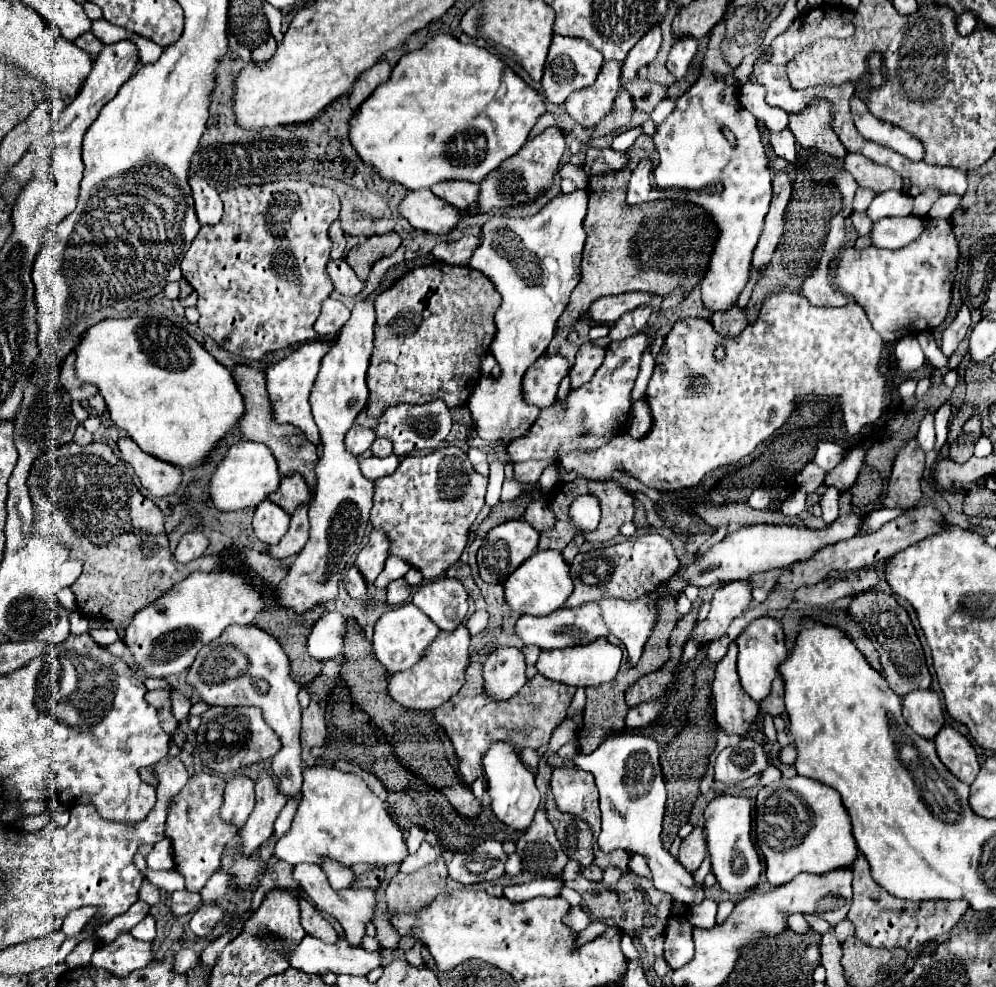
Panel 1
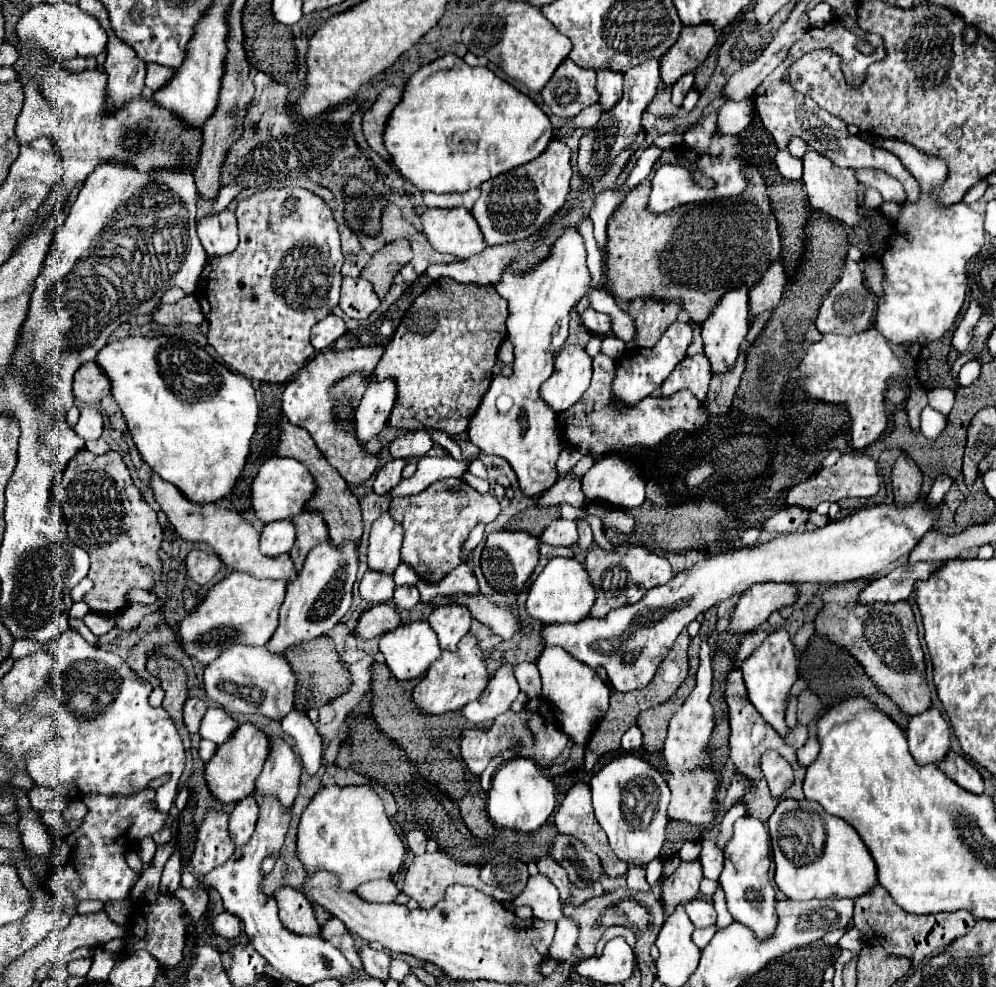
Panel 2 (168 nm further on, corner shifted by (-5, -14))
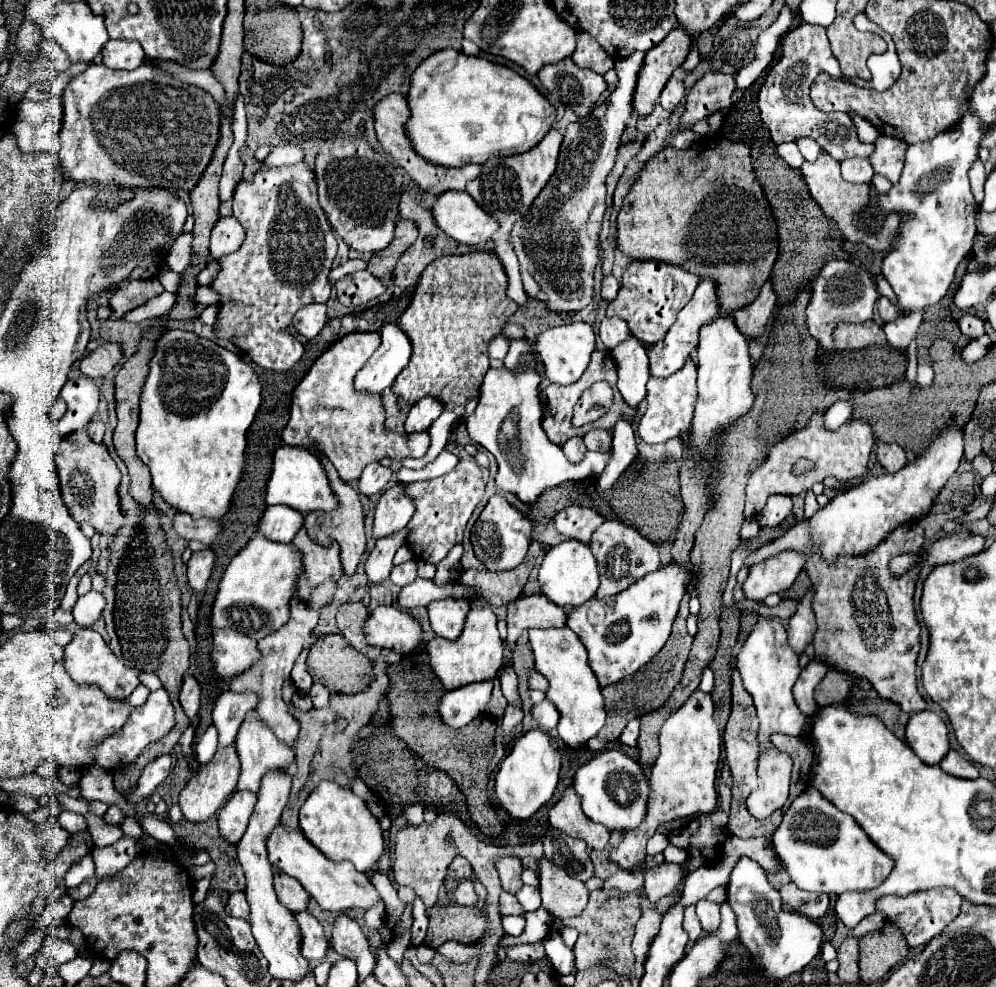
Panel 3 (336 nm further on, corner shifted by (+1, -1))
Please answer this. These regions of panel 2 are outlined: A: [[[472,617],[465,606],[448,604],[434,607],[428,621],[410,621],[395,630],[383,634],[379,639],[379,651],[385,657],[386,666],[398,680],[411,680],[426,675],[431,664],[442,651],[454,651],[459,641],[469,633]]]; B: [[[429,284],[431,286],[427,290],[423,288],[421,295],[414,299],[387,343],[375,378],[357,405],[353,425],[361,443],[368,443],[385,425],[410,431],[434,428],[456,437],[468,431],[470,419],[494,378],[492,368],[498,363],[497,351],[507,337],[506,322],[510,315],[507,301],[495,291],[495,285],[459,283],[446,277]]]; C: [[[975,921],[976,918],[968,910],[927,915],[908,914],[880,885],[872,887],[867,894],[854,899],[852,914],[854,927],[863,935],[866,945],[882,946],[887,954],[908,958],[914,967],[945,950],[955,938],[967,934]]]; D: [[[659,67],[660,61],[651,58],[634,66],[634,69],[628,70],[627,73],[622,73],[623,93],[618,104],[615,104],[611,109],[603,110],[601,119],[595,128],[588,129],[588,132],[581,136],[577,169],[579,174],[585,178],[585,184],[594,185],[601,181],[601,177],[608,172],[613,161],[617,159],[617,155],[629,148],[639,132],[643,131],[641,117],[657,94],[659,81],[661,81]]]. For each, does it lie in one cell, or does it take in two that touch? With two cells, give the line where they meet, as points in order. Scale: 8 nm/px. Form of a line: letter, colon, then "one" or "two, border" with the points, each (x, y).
A: two, border (428, 621), (427, 623), (436, 635), (441, 651)
B: two, border (373, 380), (390, 377), (395, 382), (396, 397), (388, 415), (388, 424)
C: one
D: one

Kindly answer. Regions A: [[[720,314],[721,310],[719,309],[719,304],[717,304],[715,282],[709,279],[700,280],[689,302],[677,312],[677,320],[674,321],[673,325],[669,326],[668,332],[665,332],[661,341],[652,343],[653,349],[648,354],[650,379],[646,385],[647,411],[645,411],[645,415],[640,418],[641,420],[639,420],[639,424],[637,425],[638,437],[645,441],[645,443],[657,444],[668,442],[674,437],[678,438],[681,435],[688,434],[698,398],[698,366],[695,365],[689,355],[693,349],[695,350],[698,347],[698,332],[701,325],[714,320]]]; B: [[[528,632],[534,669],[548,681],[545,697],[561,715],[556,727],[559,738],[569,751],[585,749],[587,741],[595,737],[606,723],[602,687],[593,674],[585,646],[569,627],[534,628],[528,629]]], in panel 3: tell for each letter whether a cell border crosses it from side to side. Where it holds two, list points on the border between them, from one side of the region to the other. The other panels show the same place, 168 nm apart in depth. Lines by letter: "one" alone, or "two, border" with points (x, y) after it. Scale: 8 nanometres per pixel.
A: two, border (689, 356), (678, 369), (667, 376), (650, 377)
B: one

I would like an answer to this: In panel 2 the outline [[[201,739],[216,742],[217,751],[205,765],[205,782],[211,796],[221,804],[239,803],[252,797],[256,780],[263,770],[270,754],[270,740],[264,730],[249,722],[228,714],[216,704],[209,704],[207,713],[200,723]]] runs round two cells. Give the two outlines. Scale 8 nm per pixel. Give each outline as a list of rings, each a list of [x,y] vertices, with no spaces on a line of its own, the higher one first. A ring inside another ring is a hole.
[[[210,703],[200,723],[201,739],[216,742],[217,745],[230,742],[241,722],[241,718],[231,716],[223,708]]]
[[[245,719],[236,727],[235,735],[227,743],[218,745],[210,762],[205,765],[205,782],[211,796],[221,804],[239,803],[252,797],[256,780],[263,770],[270,754],[270,740],[264,730]]]

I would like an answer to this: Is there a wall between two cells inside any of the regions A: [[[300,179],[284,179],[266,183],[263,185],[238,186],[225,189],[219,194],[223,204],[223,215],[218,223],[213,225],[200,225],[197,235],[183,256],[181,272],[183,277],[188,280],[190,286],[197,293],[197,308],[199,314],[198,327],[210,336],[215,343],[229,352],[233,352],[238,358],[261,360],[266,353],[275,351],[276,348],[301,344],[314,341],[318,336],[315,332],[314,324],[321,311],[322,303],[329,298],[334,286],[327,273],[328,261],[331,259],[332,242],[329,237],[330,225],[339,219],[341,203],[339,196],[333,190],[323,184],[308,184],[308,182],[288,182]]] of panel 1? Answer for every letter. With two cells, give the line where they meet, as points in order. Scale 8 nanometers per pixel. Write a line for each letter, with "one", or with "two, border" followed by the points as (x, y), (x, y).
A: one

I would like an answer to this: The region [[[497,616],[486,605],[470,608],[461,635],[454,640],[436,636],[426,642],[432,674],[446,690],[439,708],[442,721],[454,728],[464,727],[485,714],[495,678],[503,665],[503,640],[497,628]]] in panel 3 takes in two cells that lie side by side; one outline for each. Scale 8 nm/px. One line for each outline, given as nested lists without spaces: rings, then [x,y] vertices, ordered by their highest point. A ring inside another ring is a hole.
[[[486,605],[470,608],[464,621],[461,635],[454,640],[445,640],[436,636],[426,642],[425,650],[429,656],[432,674],[446,691],[454,691],[481,681],[498,676],[503,665],[503,640],[497,628],[497,616]]]
[[[495,678],[446,691],[439,708],[442,721],[454,728],[464,727],[485,714]]]

